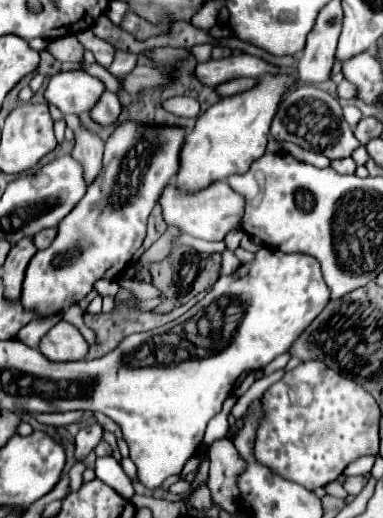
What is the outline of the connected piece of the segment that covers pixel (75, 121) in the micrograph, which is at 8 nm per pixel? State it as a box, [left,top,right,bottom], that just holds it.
[64,115,104,183]

